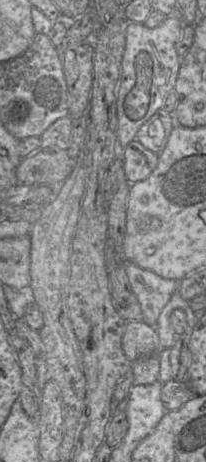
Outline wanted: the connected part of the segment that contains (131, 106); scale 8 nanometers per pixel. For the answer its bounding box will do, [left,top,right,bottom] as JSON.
[117,16,183,151]

